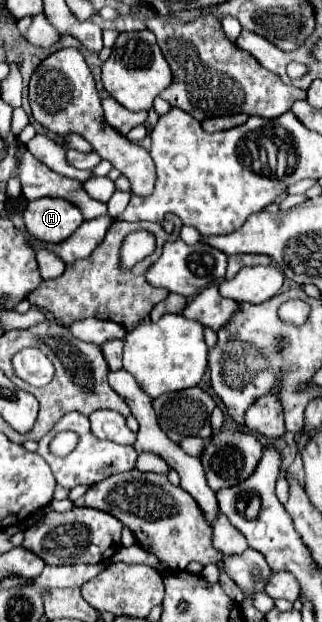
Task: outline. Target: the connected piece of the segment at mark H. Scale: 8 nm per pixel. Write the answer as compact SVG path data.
M38 198L24 212L26 228L40 240L62 242L84 222L82 212L64 198Z

